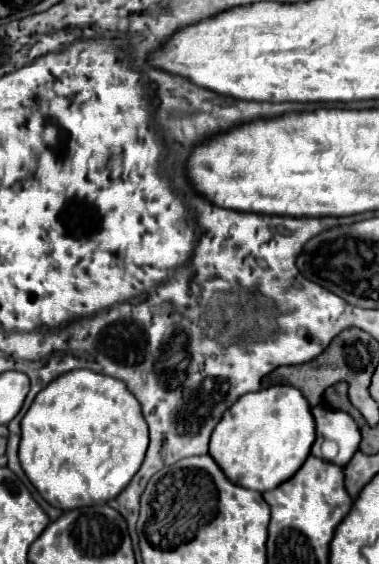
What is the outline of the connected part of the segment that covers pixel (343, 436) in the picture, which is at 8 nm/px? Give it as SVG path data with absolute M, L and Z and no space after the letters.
M318 404L312 408L312 416L316 420L316 440L312 444L312 454L320 456L320 446L324 440L332 440L338 444L338 454L332 462L336 466L344 466L360 444L360 430L356 420L342 410L334 410L326 404Z

